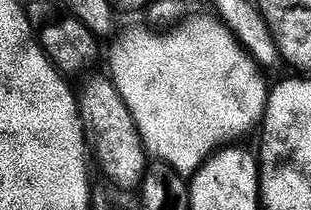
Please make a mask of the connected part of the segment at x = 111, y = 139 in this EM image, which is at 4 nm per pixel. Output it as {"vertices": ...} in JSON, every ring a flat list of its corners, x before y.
{"vertices":[[93,71,79,85,79,117,85,126,88,148,97,156,97,165,105,172,105,177,117,189,129,193,140,190,145,182,145,173,151,164,139,127,113,80,105,71]]}

